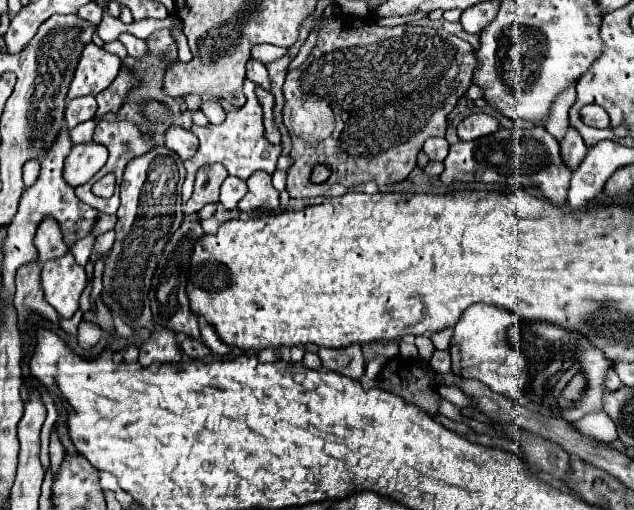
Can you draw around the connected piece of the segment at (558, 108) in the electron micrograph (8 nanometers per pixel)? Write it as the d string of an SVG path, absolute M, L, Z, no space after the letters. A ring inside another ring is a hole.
M569 88L569 90L565 90L565 92L555 100L555 104L553 104L553 108L551 108L551 114L549 114L549 118L547 118L545 128L547 128L547 132L549 132L551 136L555 136L557 142L561 142L561 140L563 140L563 134L567 134L567 128L569 128L567 112L569 112L569 108L571 108L573 102L575 102L575 88Z

